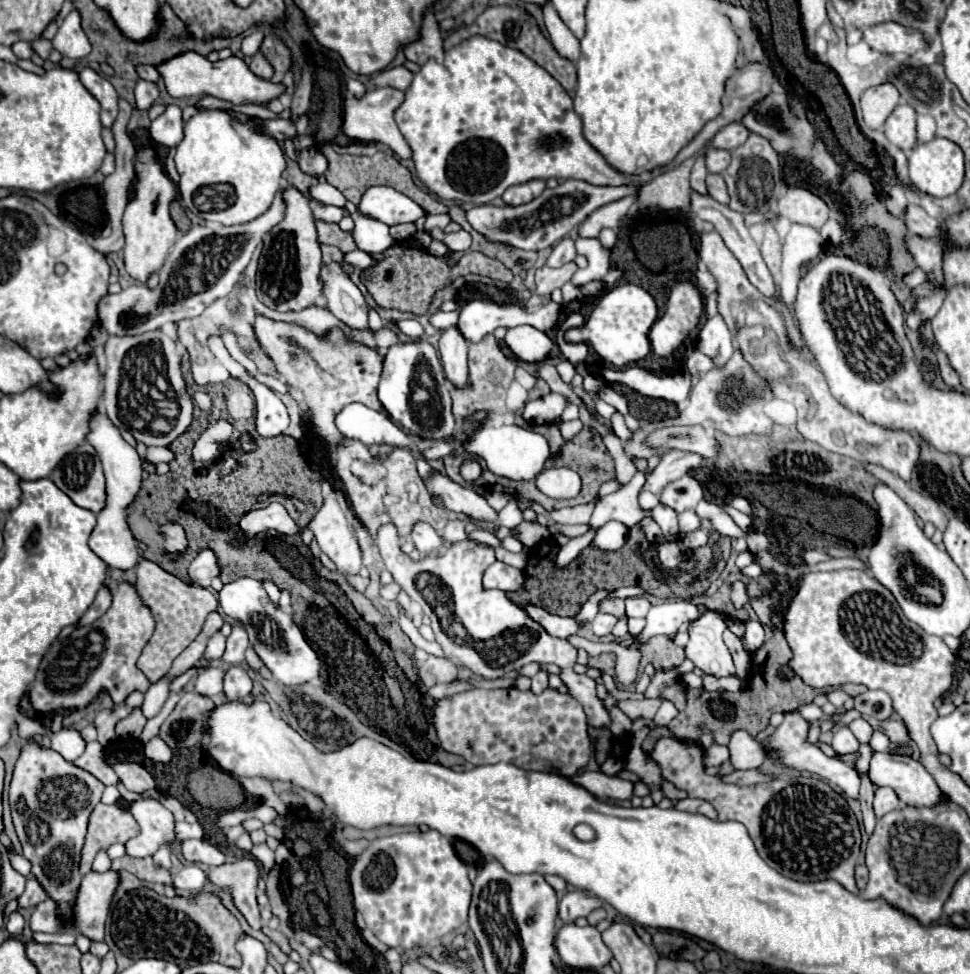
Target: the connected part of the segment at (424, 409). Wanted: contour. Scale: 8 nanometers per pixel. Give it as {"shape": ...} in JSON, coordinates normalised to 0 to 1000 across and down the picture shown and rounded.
{"shape":[[[439,350],[408,352],[400,358],[394,379],[394,389],[390,397],[390,410],[396,416],[398,424],[429,447],[456,451],[468,443],[468,426],[464,420],[464,399],[456,383],[456,373],[447,354]]]}

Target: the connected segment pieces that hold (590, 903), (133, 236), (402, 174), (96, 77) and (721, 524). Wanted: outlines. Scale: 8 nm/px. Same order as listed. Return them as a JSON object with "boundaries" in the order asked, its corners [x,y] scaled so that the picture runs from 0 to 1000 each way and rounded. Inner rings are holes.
{"boundaries":[[[[590,913],[577,923],[575,937],[577,937],[579,946],[592,948],[596,941],[606,941],[612,933],[619,933],[621,929],[623,927],[616,921],[602,917],[600,913]]],[[[144,153],[140,157],[138,169],[140,169],[140,180],[142,180],[140,202],[130,210],[128,225],[126,225],[128,243],[130,243],[128,272],[136,286],[144,291],[153,291],[153,286],[167,276],[171,262],[175,260],[177,252],[181,249],[186,241],[186,235],[181,233],[175,221],[175,208],[181,206],[184,196],[181,196],[181,190],[173,184],[173,180],[167,178],[167,171],[161,165],[157,153]]],[[[330,147],[330,155],[338,161],[338,167],[340,167],[340,169],[338,169],[338,176],[336,176],[336,186],[338,186],[342,192],[346,192],[346,194],[348,194],[361,208],[365,208],[367,213],[369,213],[373,200],[375,200],[381,192],[386,192],[386,190],[400,190],[400,192],[408,194],[410,198],[423,202],[423,204],[425,204],[427,208],[431,208],[437,217],[443,217],[443,219],[462,219],[462,217],[464,217],[458,208],[454,208],[452,204],[447,204],[443,198],[435,196],[435,194],[427,188],[425,178],[423,178],[416,169],[412,169],[406,159],[402,159],[402,161],[400,161],[398,157],[388,157],[386,161],[351,159],[351,157],[346,157],[338,147]]],[[[87,69],[82,73],[82,83],[85,87],[101,102],[105,114],[103,114],[103,122],[107,130],[115,130],[120,118],[122,118],[122,95],[115,89],[115,85],[105,79],[103,75],[99,75],[95,69]]],[[[728,513],[722,514],[718,521],[718,527],[722,531],[728,531],[734,537],[734,543],[740,545],[742,549],[751,549],[751,551],[765,551],[767,547],[757,539],[757,535],[736,516],[730,516]]]]}

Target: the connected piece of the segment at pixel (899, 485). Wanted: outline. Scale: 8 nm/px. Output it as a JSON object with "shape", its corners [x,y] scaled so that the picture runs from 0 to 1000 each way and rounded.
{"shape":[[[889,475],[889,477],[891,477],[891,482],[893,482],[897,488],[901,488],[901,490],[907,492],[909,496],[913,496],[918,502],[922,502],[922,504],[942,523],[942,527],[944,527],[951,535],[961,535],[969,545],[973,545],[977,533],[975,533],[975,529],[967,523],[967,516],[965,516],[961,510],[948,508],[948,506],[942,504],[932,492],[928,492],[924,486],[915,484],[915,482],[911,482],[911,479],[903,477],[903,475]]]}

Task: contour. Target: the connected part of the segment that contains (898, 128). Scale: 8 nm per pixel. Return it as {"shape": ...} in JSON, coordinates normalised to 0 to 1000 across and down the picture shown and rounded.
{"shape":[[[928,106],[911,126],[913,141],[932,155],[944,149],[944,114],[936,106]]]}

